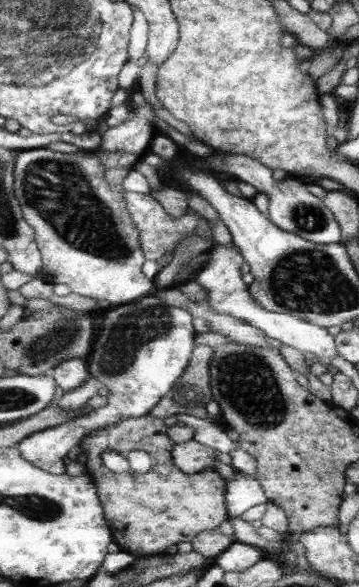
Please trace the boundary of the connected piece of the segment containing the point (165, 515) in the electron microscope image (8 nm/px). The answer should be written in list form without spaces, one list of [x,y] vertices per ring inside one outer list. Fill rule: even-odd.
[[[150,413],[143,417],[132,417],[107,425],[105,429],[87,433],[75,451],[76,457],[83,459],[87,473],[96,482],[100,500],[105,507],[105,517],[114,531],[114,543],[122,551],[138,557],[165,553],[167,547],[192,542],[201,532],[217,530],[217,527],[229,519],[225,494],[228,486],[223,477],[213,468],[205,468],[196,474],[187,474],[176,464],[174,449],[178,444],[168,434],[167,423]],[[141,449],[155,459],[151,473],[139,475],[139,481],[129,481],[131,501],[119,501],[119,483],[111,483],[111,468],[107,466],[107,453],[113,450],[128,453]]]

